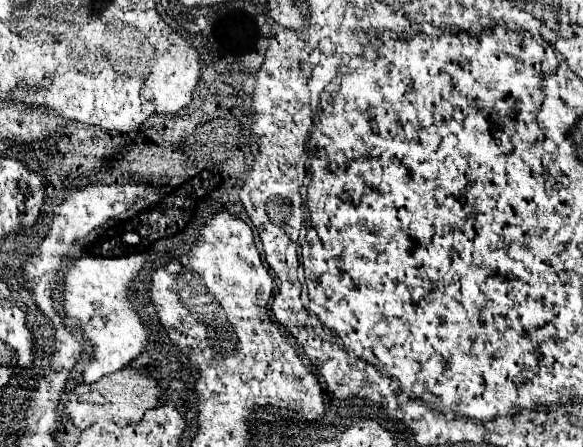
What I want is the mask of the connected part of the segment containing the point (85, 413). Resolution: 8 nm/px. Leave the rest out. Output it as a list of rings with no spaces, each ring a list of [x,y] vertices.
[[[127,366],[117,370],[115,374],[103,376],[99,382],[75,386],[69,394],[69,400],[65,402],[65,412],[67,412],[67,418],[73,422],[73,426],[79,430],[85,430],[87,426],[97,422],[115,422],[120,426],[129,426],[129,424],[140,422],[141,416],[147,410],[157,406],[159,394],[161,394],[161,388],[151,376],[145,376],[135,368]]]

